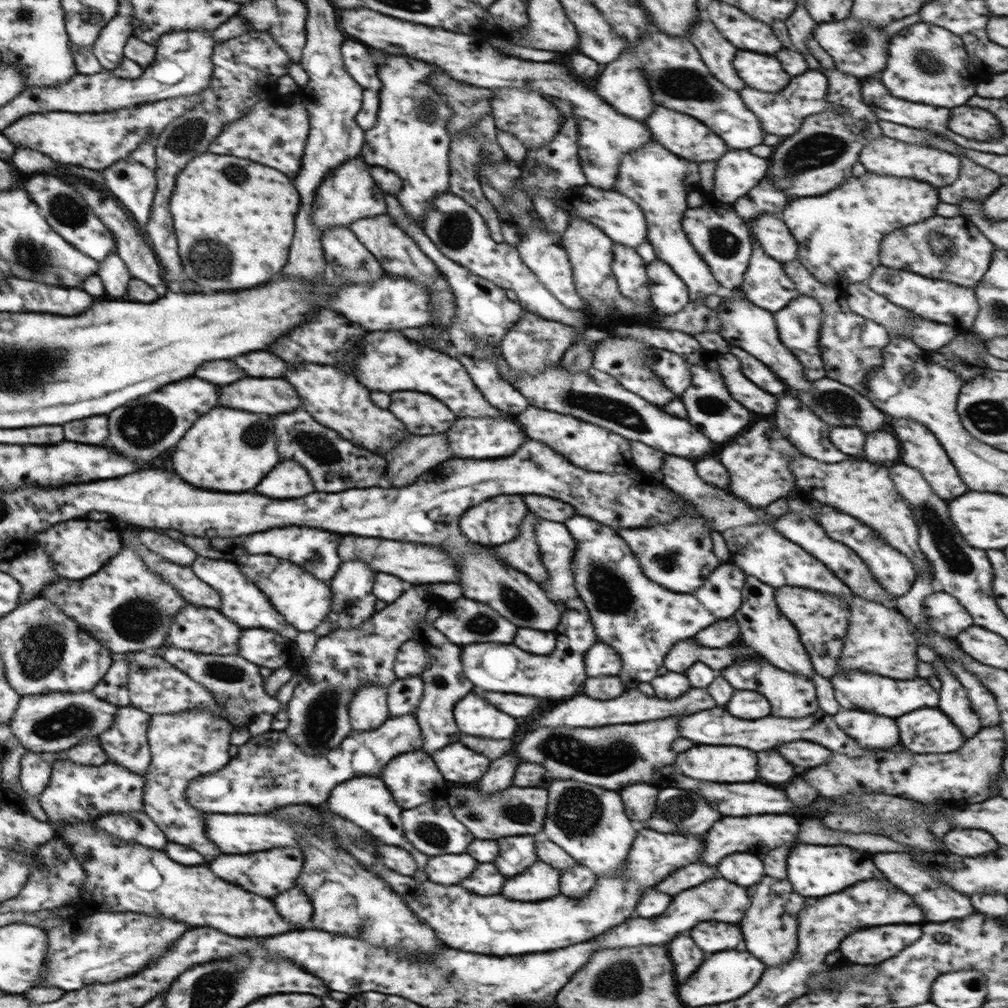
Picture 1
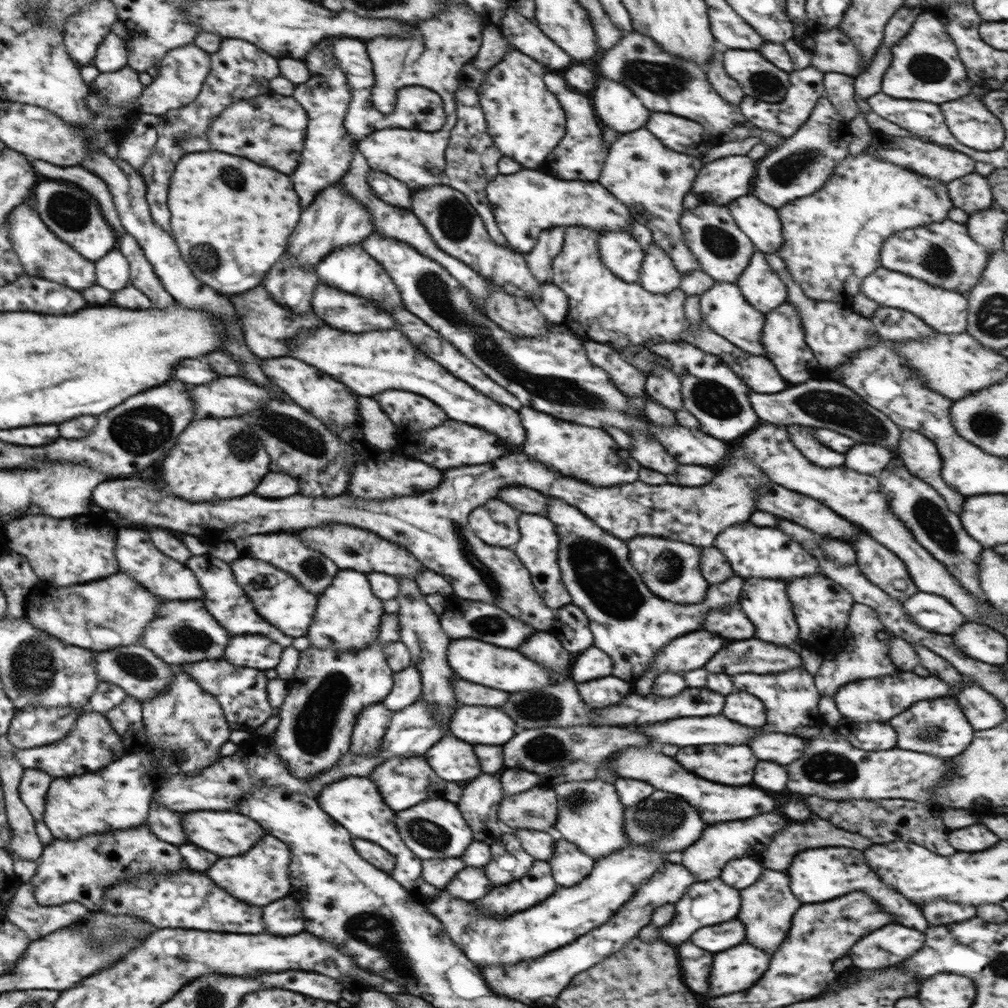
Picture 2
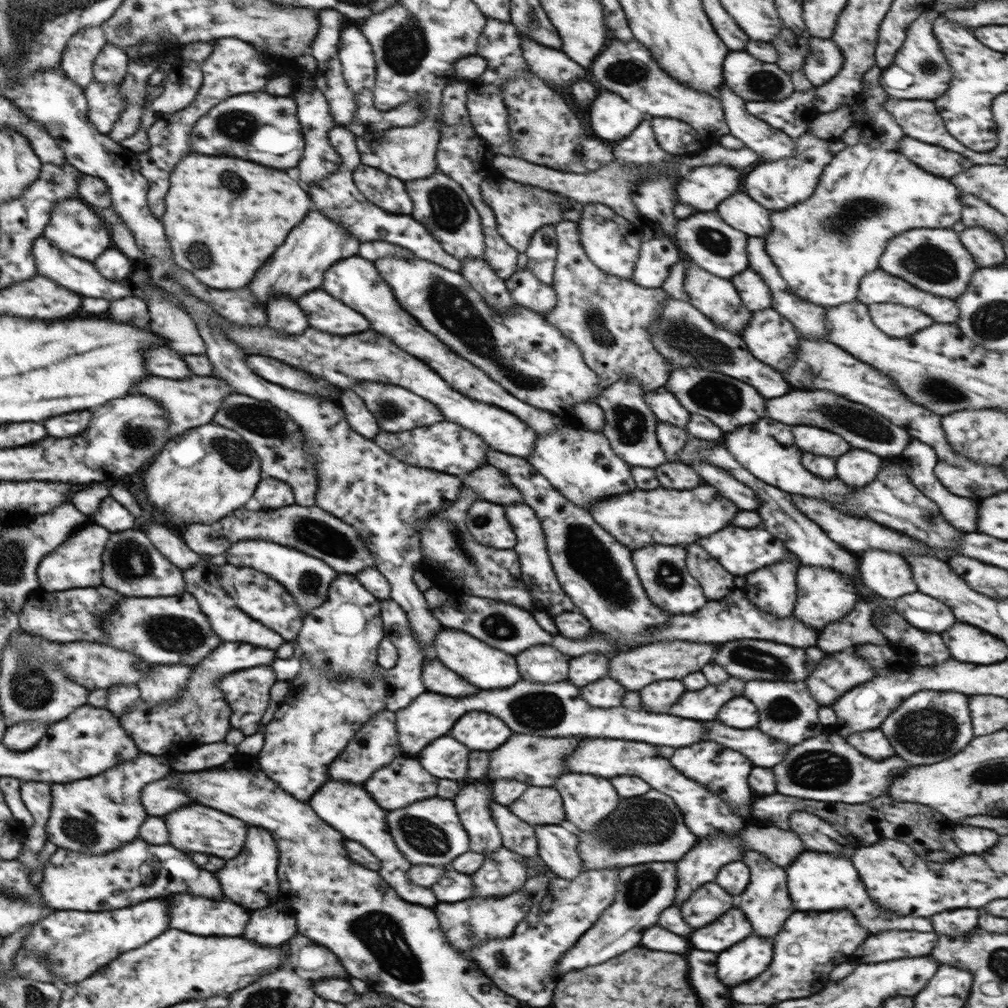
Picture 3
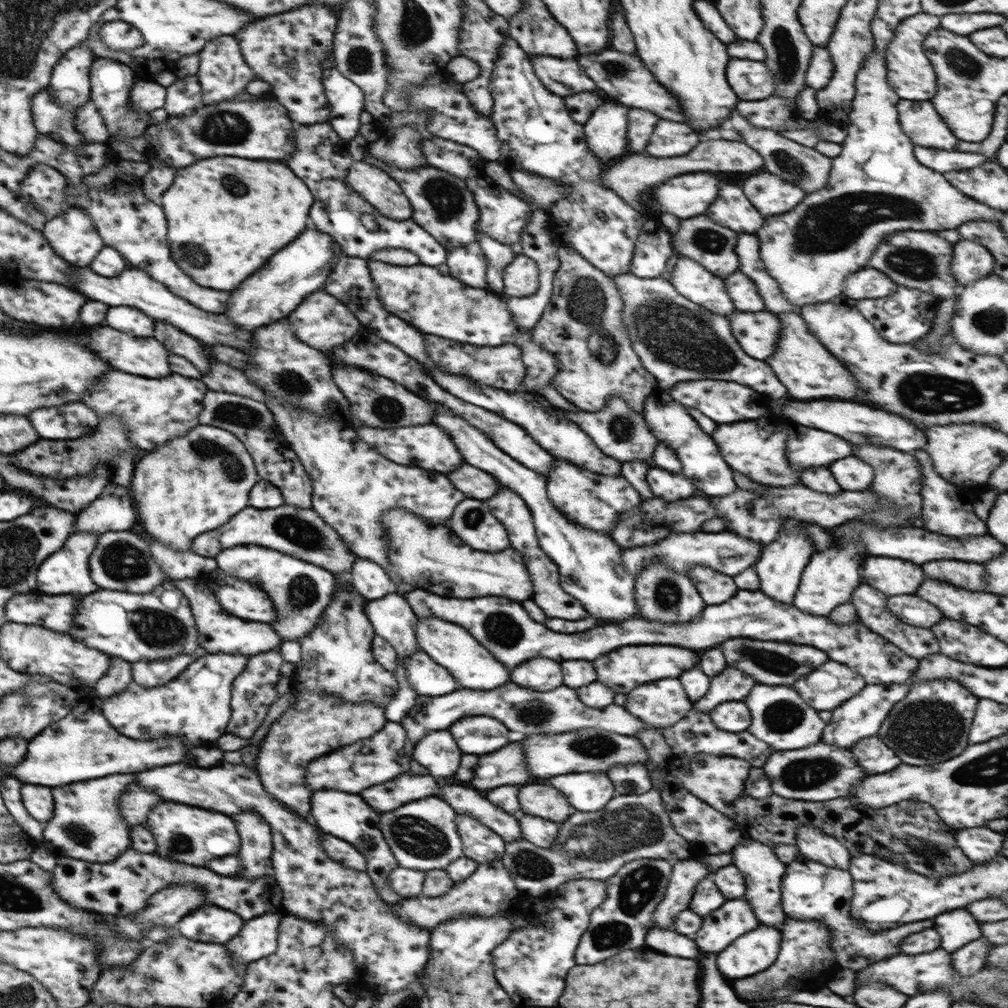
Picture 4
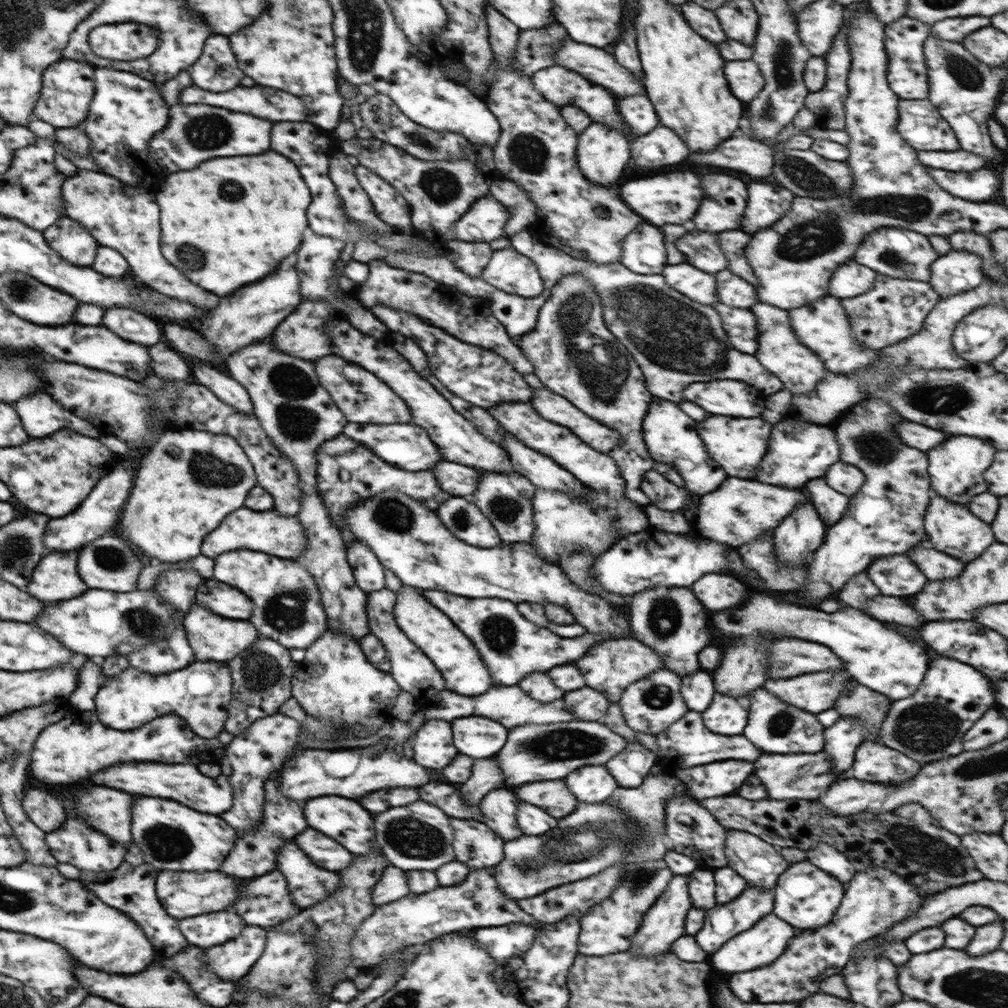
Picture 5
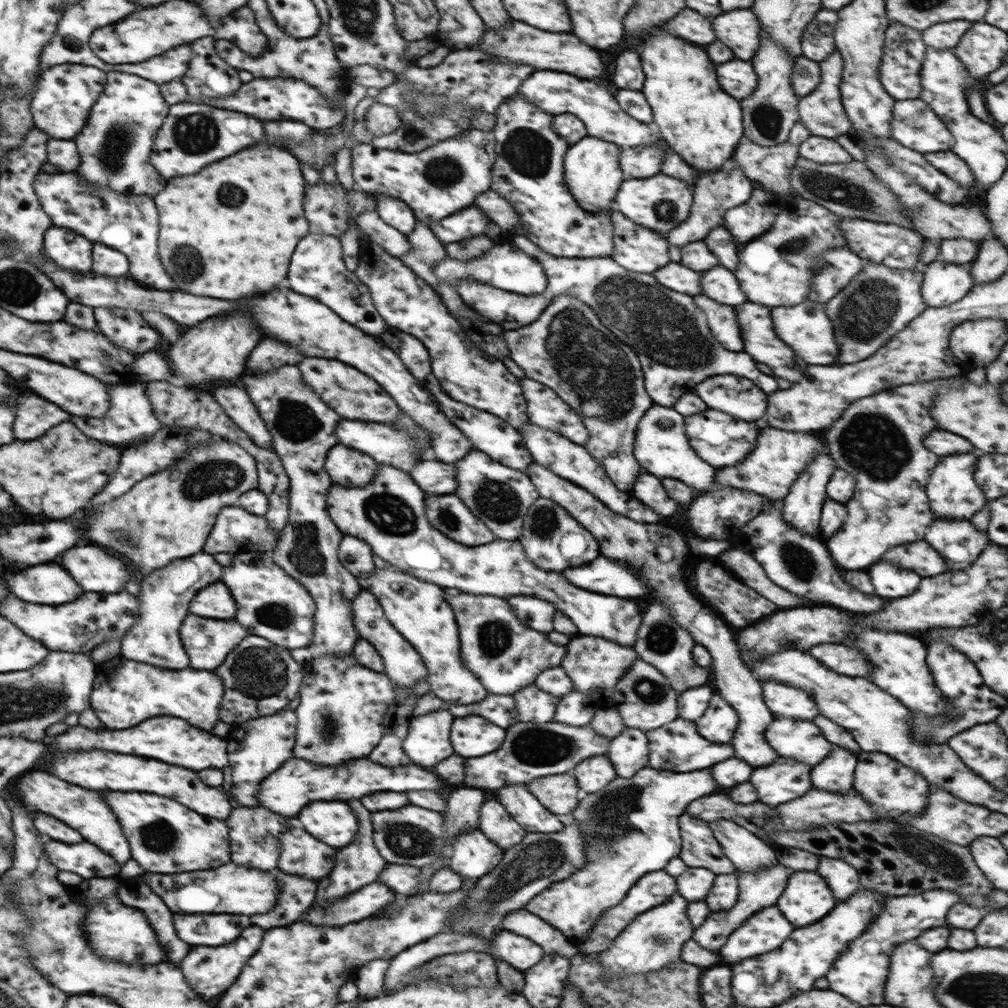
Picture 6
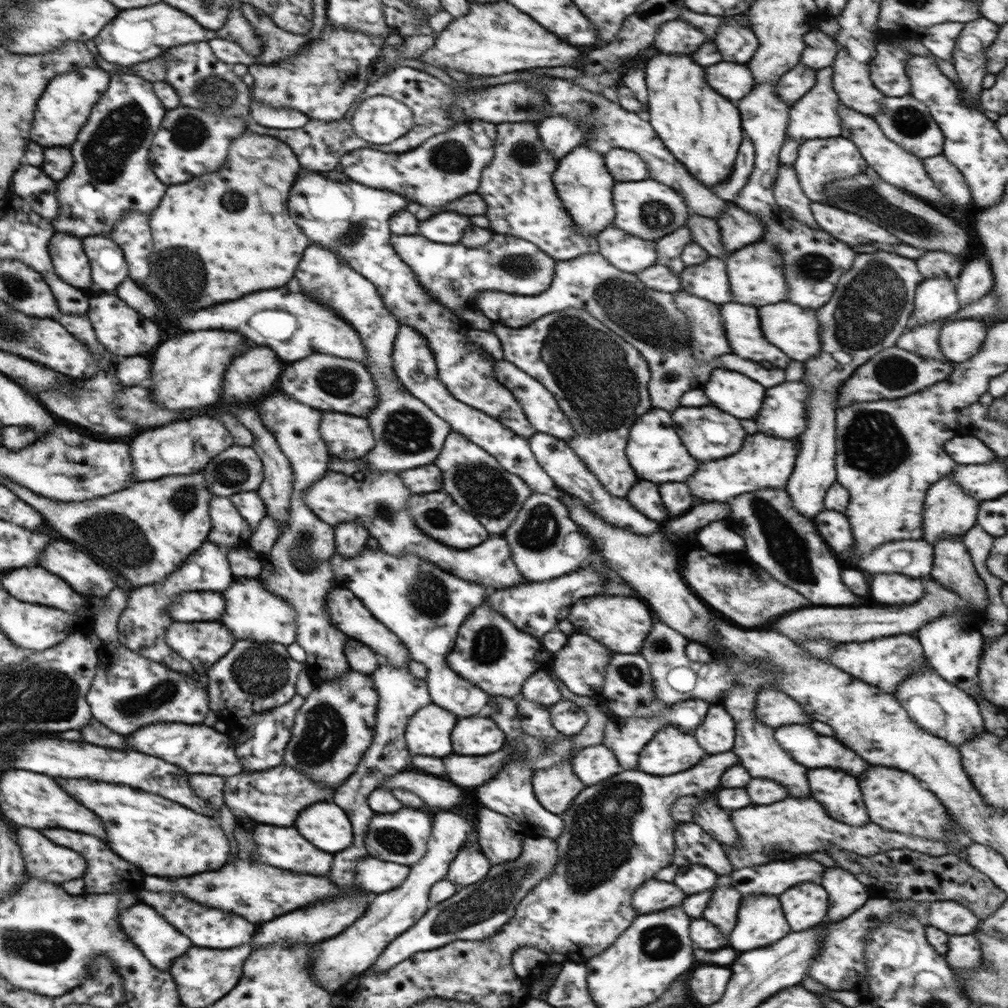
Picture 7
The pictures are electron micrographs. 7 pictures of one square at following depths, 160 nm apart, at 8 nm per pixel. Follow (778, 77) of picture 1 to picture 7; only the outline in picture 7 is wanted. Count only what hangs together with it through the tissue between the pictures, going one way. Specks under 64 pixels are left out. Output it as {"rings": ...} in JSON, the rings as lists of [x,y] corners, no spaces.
{"rings":[[[728,62],[708,66],[706,80],[718,94],[737,103],[756,86],[752,73],[744,64]]]}

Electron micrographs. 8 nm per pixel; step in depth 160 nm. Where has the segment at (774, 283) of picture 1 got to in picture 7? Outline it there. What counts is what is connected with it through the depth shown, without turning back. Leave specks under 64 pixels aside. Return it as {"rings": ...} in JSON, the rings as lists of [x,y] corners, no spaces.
{"rings":[[[708,257],[694,266],[685,266],[679,274],[682,290],[712,302],[723,305],[732,302],[730,285],[724,259]]]}

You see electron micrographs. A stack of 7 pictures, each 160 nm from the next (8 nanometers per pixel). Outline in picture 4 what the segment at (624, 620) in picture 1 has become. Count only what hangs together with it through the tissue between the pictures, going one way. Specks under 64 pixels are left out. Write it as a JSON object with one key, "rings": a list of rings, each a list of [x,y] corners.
{"rings":[[[431,402],[434,406],[434,424],[446,428],[450,438],[460,450],[463,462],[491,474],[499,484],[513,490],[524,499],[533,516],[535,531],[541,549],[558,567],[559,582],[564,592],[582,602],[582,606],[596,618],[610,622],[622,622],[620,618],[638,616],[634,602],[635,576],[621,565],[621,546],[605,532],[584,528],[560,513],[546,492],[547,478],[534,470],[526,468],[501,448],[494,446],[478,428],[472,428],[461,416],[448,412],[446,406]]]}

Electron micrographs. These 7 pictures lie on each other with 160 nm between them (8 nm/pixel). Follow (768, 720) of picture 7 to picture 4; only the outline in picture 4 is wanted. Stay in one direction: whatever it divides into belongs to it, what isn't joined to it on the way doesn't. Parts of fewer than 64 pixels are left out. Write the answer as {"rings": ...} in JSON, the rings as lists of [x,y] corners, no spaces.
{"rings":[[[830,660],[822,664],[822,668],[816,668],[814,672],[794,682],[792,688],[806,704],[817,711],[832,711],[850,696],[858,694],[866,684],[867,682],[857,672],[852,672],[849,666],[846,668],[844,664]]]}

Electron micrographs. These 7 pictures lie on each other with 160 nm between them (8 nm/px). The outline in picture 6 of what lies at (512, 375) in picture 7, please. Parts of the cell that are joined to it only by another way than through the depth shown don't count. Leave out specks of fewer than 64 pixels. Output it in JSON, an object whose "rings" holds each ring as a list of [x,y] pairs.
{"rings":[[[522,378],[519,380],[527,403],[529,422],[542,428],[548,428],[578,445],[590,440],[588,428],[581,415],[561,397],[536,380]]]}

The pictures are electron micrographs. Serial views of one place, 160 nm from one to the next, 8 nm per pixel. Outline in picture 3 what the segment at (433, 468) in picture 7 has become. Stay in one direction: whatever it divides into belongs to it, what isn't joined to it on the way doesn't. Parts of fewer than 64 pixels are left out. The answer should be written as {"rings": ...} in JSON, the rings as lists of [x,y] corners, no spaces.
{"rings":[[[481,466],[462,477],[463,484],[468,484],[480,500],[510,506],[524,504],[521,492],[508,480],[508,477],[495,466]]]}

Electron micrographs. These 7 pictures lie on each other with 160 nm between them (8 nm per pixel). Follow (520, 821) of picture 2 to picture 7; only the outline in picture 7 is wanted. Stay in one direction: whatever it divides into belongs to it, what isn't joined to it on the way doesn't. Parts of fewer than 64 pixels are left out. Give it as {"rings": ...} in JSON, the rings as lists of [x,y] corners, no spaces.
{"rings":[[[571,760],[535,770],[532,784],[538,802],[548,812],[559,816],[585,787],[585,784],[574,774]]]}

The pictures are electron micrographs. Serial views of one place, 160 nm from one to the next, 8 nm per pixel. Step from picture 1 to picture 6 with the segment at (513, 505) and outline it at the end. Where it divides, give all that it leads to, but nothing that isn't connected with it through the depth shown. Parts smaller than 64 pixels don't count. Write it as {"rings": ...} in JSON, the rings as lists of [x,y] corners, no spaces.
{"rings":[[[453,493],[425,497],[429,523],[452,540],[469,547],[492,542],[495,534]]]}

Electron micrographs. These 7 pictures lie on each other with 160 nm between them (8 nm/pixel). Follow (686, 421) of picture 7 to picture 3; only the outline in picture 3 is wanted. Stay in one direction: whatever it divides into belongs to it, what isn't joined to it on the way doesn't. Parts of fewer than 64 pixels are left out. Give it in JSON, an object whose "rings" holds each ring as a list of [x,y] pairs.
{"rings":[[[762,418],[756,424],[739,426],[736,430],[723,434],[723,446],[726,446],[726,450],[756,478],[766,482],[766,484],[770,484],[770,486],[786,490],[792,496],[794,494],[802,494],[802,496],[808,496],[808,498],[826,498],[832,504],[838,504],[838,502],[844,504],[846,498],[852,496],[852,492],[858,489],[856,486],[846,486],[838,478],[833,478],[830,482],[826,482],[822,478],[812,476],[810,471],[800,464],[802,452],[794,444],[792,446],[790,444],[780,444],[776,440],[776,436],[772,434],[776,430],[770,430],[770,428],[772,428],[772,420],[768,420],[768,418]]]}

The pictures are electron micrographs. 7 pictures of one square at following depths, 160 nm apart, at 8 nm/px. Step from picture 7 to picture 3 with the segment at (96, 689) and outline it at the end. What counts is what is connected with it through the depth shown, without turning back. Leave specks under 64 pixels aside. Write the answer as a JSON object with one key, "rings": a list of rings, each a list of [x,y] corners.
{"rings":[[[223,642],[210,655],[193,666],[185,689],[179,694],[177,703],[167,707],[152,707],[140,699],[129,711],[119,716],[119,723],[126,734],[144,753],[164,754],[173,749],[178,742],[199,746],[222,742],[231,729],[229,723],[232,714],[230,705],[222,698],[222,692],[217,682],[231,672],[246,670],[262,665],[272,665],[276,660],[276,651],[255,647],[253,644]]]}

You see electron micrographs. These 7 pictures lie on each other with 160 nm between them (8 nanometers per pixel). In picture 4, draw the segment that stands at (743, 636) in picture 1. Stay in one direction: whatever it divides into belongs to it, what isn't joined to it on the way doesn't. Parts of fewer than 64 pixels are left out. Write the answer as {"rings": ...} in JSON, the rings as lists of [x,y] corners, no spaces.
{"rings":[[[780,530],[779,535],[772,542],[763,545],[760,558],[755,564],[761,582],[760,591],[764,592],[766,596],[778,600],[778,602],[792,604],[792,598],[798,590],[802,572],[814,553],[815,544],[804,531]]]}

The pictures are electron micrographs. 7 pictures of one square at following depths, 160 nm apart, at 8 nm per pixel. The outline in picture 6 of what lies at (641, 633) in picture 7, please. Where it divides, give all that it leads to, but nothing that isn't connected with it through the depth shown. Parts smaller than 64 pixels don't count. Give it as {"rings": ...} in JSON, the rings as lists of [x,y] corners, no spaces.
{"rings":[[[381,464],[377,468],[377,474],[373,475],[372,482],[365,487],[350,487],[332,483],[329,488],[326,500],[328,500],[328,515],[334,524],[344,535],[358,537],[371,546],[373,554],[390,562],[402,572],[415,576],[417,579],[434,583],[439,587],[458,588],[466,594],[490,594],[490,596],[538,596],[542,600],[552,602],[564,616],[568,616],[580,635],[598,636],[612,640],[616,644],[626,647],[634,647],[638,638],[638,628],[642,622],[642,612],[636,602],[586,592],[582,588],[576,588],[565,579],[561,572],[552,572],[538,568],[534,562],[530,562],[524,552],[522,543],[518,540],[504,540],[495,538],[488,544],[475,545],[474,547],[460,544],[449,536],[436,530],[427,519],[426,514],[426,493],[414,482],[408,471]]]}

